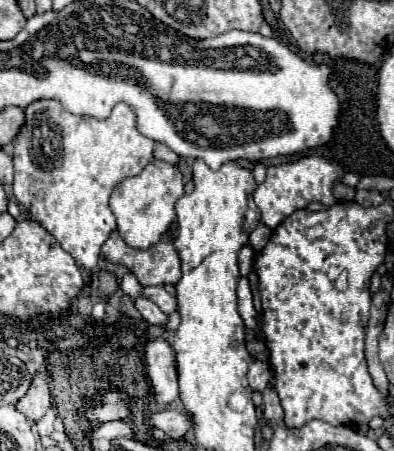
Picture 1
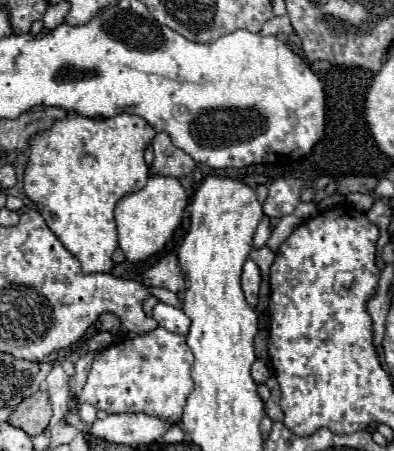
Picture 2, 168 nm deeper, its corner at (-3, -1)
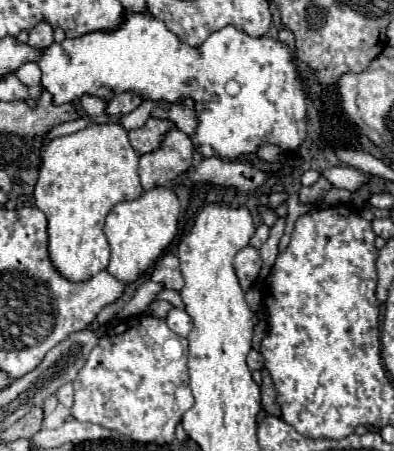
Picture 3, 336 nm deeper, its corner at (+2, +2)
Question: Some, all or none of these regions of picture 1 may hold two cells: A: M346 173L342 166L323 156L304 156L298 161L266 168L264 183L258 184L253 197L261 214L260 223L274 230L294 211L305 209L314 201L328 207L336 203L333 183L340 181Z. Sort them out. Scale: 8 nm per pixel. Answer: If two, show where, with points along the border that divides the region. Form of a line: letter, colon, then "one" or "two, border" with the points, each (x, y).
A: one

